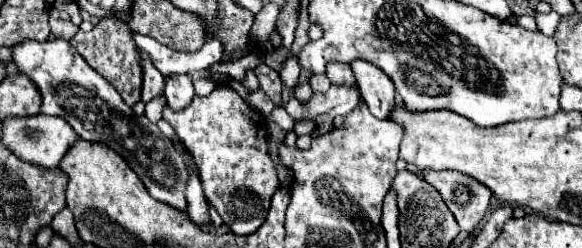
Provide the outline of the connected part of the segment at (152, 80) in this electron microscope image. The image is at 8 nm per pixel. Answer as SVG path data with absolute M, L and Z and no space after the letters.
M142 51L142 63L144 63L144 83L142 83L142 101L148 103L154 97L162 95L162 87L164 87L164 77L158 75L158 69L154 69L154 65L150 63L148 55Z

